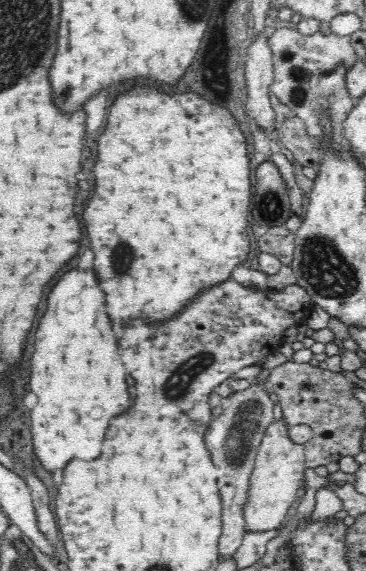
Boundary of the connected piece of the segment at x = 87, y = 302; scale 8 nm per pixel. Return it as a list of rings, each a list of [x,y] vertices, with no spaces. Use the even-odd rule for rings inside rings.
[[[69,269],[69,271],[65,271],[65,273],[55,281],[55,285],[53,285],[49,297],[47,297],[47,303],[49,303],[47,313],[39,319],[41,323],[37,325],[37,331],[35,331],[35,351],[33,351],[31,355],[31,381],[29,381],[29,391],[35,393],[37,399],[39,399],[39,403],[30,410],[31,433],[33,433],[32,443],[35,445],[35,455],[39,457],[41,465],[43,465],[47,471],[53,473],[53,471],[57,471],[57,469],[63,469],[63,467],[65,467],[71,459],[75,459],[75,457],[77,457],[77,459],[83,459],[83,461],[91,461],[91,459],[99,457],[99,453],[101,453],[101,441],[103,441],[103,435],[105,435],[105,431],[107,431],[107,427],[109,427],[111,417],[123,413],[123,409],[127,409],[127,407],[131,405],[131,401],[129,401],[131,397],[129,397],[129,393],[127,393],[127,383],[125,383],[127,371],[125,371],[123,361],[119,359],[117,339],[113,337],[113,329],[111,329],[109,315],[107,315],[107,309],[105,309],[105,293],[101,291],[95,273],[93,273],[91,269],[87,269],[87,271],[81,271],[81,269]]]

